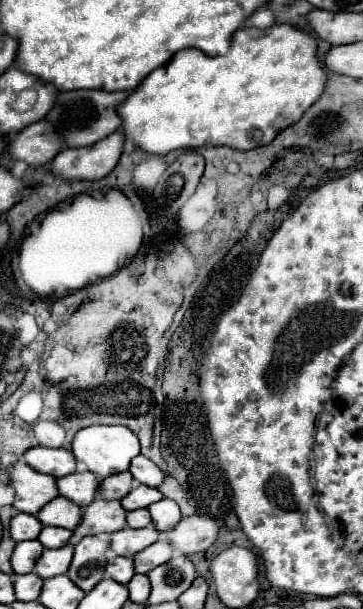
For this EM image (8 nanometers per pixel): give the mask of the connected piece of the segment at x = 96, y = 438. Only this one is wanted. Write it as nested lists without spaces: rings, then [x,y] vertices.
[[[91,425],[81,429],[73,439],[73,455],[79,463],[85,463],[85,467],[99,475],[109,477],[113,473],[129,471],[131,459],[141,453],[141,445],[131,429],[125,429],[123,425]]]

